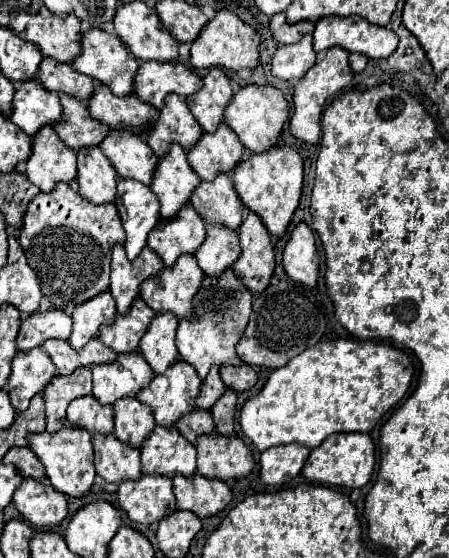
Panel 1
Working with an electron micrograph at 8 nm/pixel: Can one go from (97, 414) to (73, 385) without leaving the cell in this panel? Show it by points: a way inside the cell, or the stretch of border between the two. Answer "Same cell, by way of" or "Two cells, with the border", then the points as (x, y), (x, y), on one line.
Two cells, with the border (67, 423), (66, 412), (69, 408), (69, 405), (71, 404), (71, 401), (74, 401), (79, 397), (86, 397), (92, 395)

